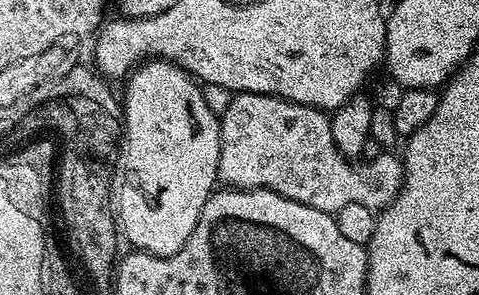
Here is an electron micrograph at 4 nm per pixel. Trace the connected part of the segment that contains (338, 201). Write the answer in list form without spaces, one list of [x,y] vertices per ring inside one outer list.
[[[235,94],[231,99],[229,108],[219,118],[219,143],[221,152],[219,153],[219,182],[224,187],[237,190],[272,190],[289,200],[297,200],[297,204],[309,204],[309,208],[317,208],[321,212],[334,215],[336,210],[345,208],[345,204],[365,204],[365,208],[379,212],[384,206],[390,204],[399,190],[403,186],[403,164],[398,157],[391,154],[379,154],[372,162],[364,160],[348,160],[338,150],[337,144],[333,140],[333,132],[330,131],[331,120],[324,111],[312,106],[302,106],[296,102],[287,102],[284,98],[278,98],[272,94]]]

